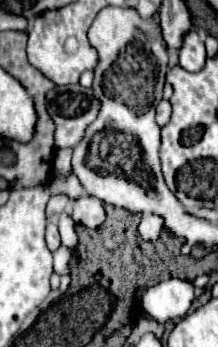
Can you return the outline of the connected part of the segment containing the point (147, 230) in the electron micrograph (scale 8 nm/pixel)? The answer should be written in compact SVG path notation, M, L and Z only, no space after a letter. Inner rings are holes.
M142 216L140 224L138 224L138 234L140 234L140 238L146 240L146 242L156 242L156 240L160 238L163 223L164 220L161 217L150 219L150 216ZM157 220L159 222L157 222Z

